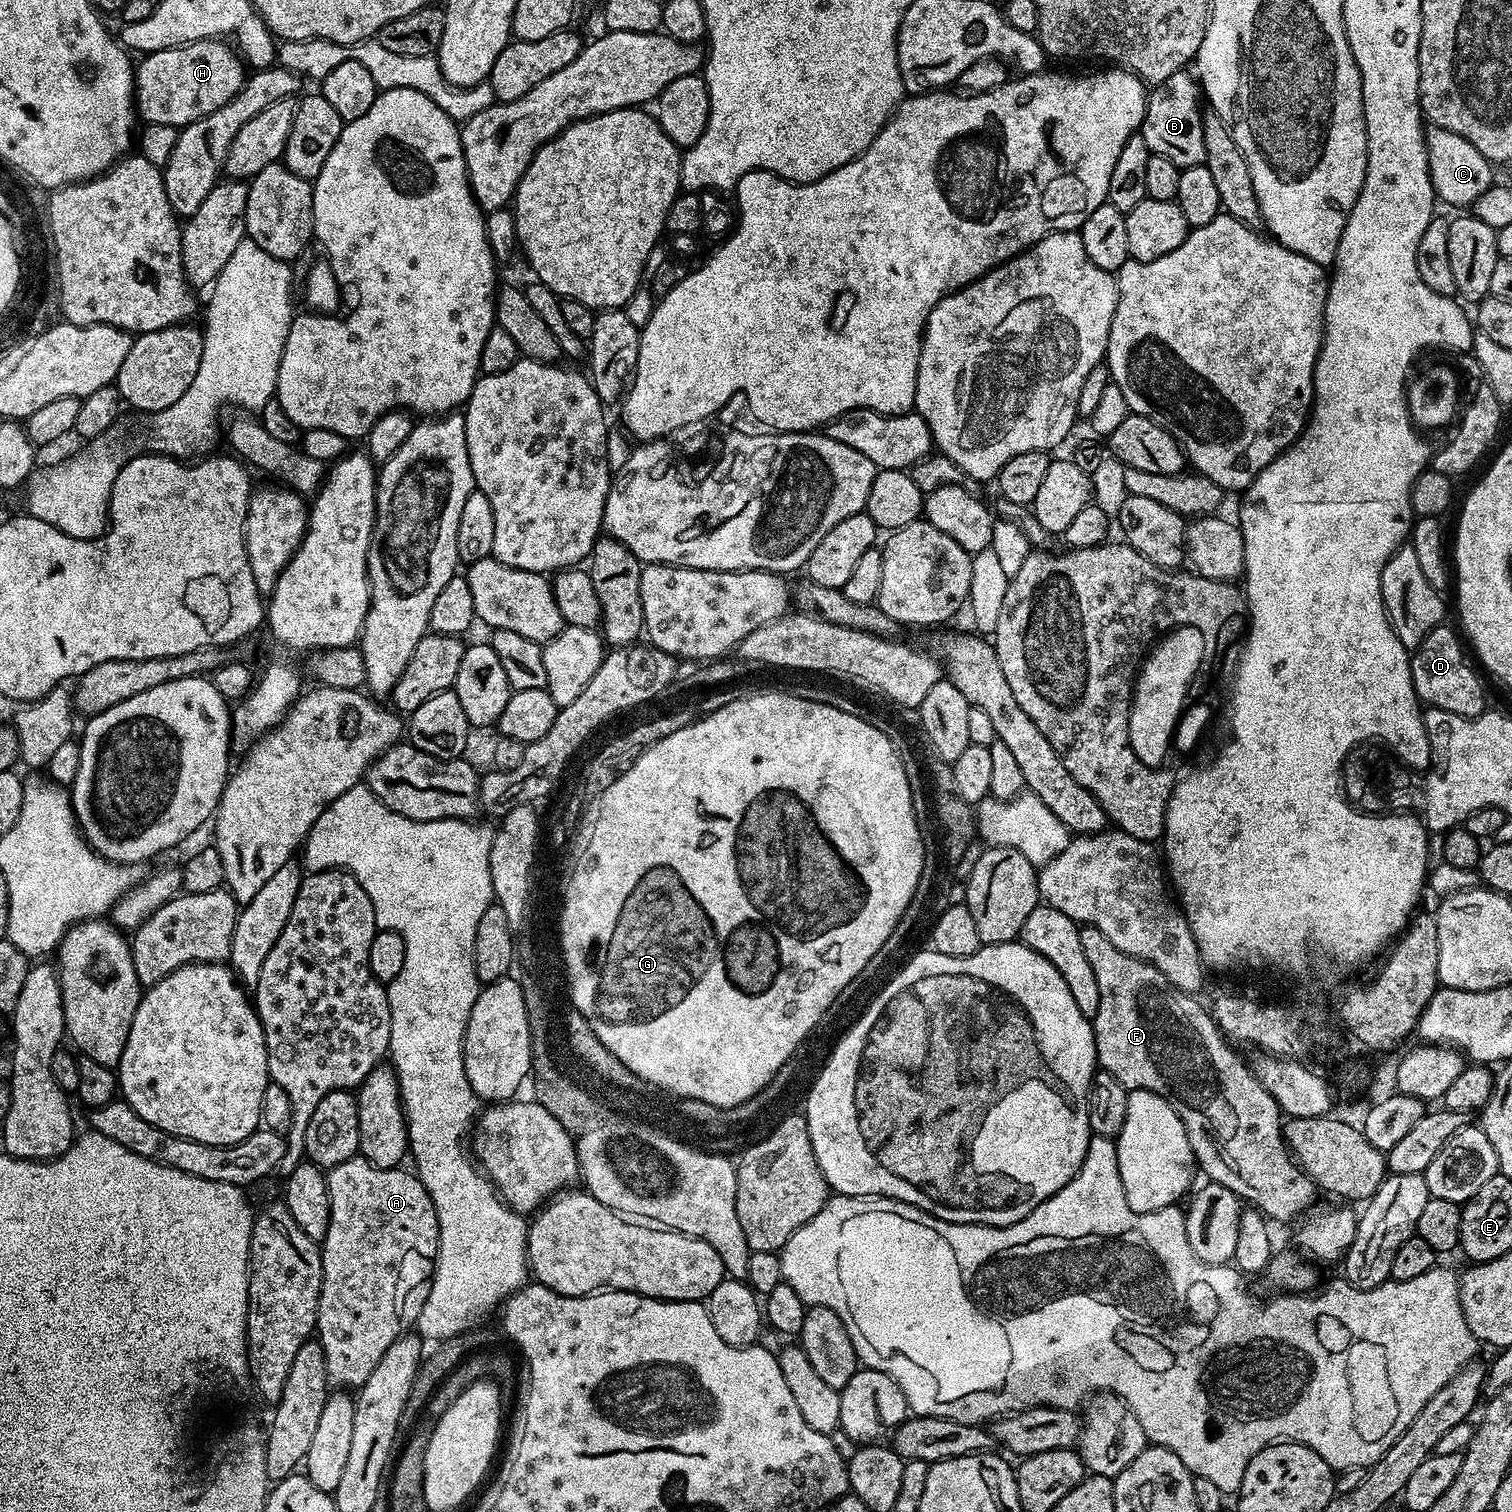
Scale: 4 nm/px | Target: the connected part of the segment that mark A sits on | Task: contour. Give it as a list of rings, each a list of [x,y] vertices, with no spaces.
[[[357,1154],[351,1156],[346,1162],[327,1169],[326,1172],[328,1193],[330,1194],[330,1226],[326,1230],[320,1250],[324,1280],[320,1283],[320,1305],[316,1308],[316,1332],[322,1350],[325,1352],[329,1381],[340,1390],[358,1390],[366,1382],[366,1378],[370,1378],[370,1374],[374,1374],[374,1366],[378,1366],[378,1362],[382,1362],[386,1350],[390,1350],[390,1346],[394,1346],[396,1339],[405,1335],[415,1325],[432,1285],[432,1274],[436,1271],[436,1256],[440,1253],[438,1214],[434,1210],[434,1202],[430,1198],[426,1186],[422,1186],[419,1176],[411,1171],[408,1171],[409,1173],[404,1171],[403,1167],[379,1168]]]

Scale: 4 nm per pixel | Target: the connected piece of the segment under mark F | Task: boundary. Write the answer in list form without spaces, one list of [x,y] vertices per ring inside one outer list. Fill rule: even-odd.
[[[1081,927],[1080,937],[1082,938],[1082,950],[1086,950],[1086,958],[1090,962],[1090,970],[1094,970],[1094,978],[1098,978],[1098,1014],[1091,1017],[1092,1033],[1094,1034],[1094,1042],[1096,1043],[1096,1063],[1103,1071],[1108,1072],[1113,1078],[1126,1089],[1138,1089],[1153,1091],[1154,1094],[1161,1095],[1162,1098],[1169,1103],[1169,1106],[1177,1112],[1179,1118],[1185,1124],[1186,1134],[1189,1135],[1190,1146],[1193,1148],[1195,1163],[1198,1165],[1199,1171],[1208,1175],[1207,1179],[1213,1184],[1221,1184],[1226,1186],[1226,1190],[1235,1192],[1241,1201],[1248,1200],[1253,1209],[1257,1212],[1264,1213],[1269,1221],[1275,1220],[1292,1220],[1304,1215],[1313,1204],[1318,1200],[1318,1189],[1315,1182],[1302,1171],[1300,1165],[1292,1159],[1292,1154],[1288,1150],[1287,1144],[1284,1143],[1284,1129],[1282,1127],[1282,1113],[1280,1107],[1274,1102],[1274,1098],[1262,1086],[1262,1082],[1258,1082],[1258,1078],[1252,1073],[1251,1067],[1247,1063],[1236,1057],[1237,1049],[1226,1039],[1223,1032],[1213,1020],[1211,1011],[1207,1007],[1204,1008],[1196,1001],[1195,995],[1178,990],[1178,986],[1174,986],[1166,978],[1166,974],[1162,974],[1162,970],[1158,970],[1154,966],[1150,966],[1150,962],[1134,958],[1130,954],[1126,954],[1122,950],[1118,950],[1118,946],[1114,946],[1114,942],[1110,942],[1110,938],[1106,938],[1106,934],[1102,934],[1102,930]]]

